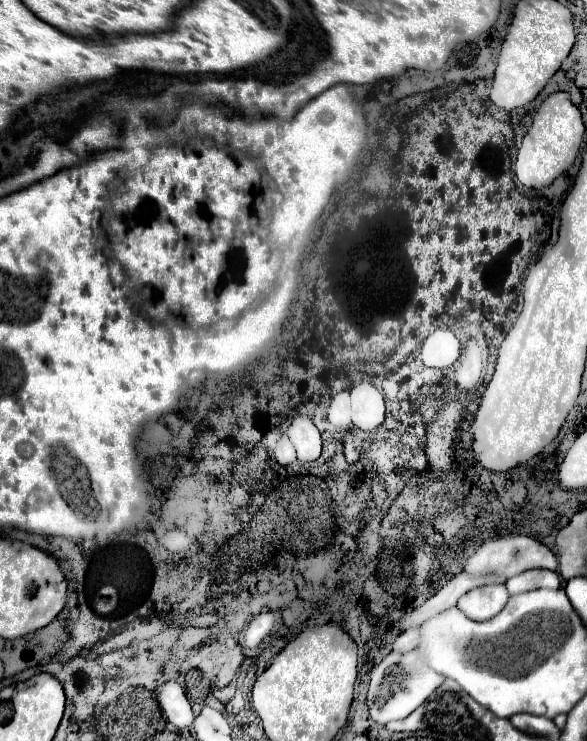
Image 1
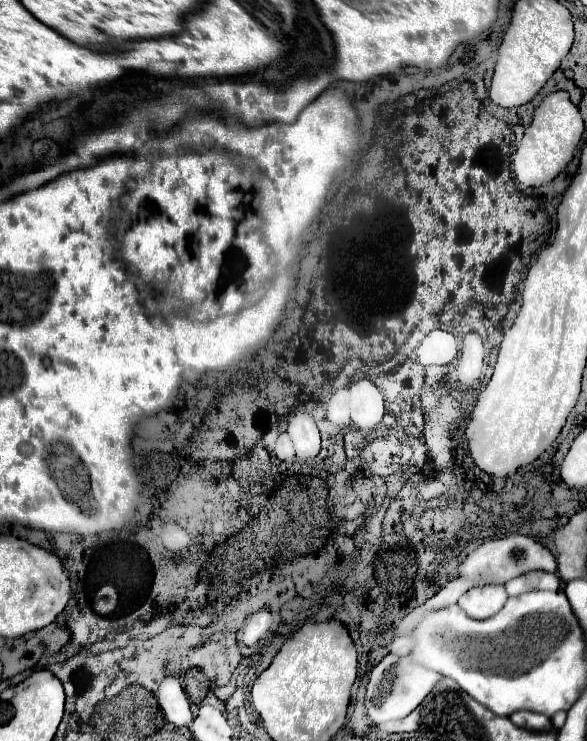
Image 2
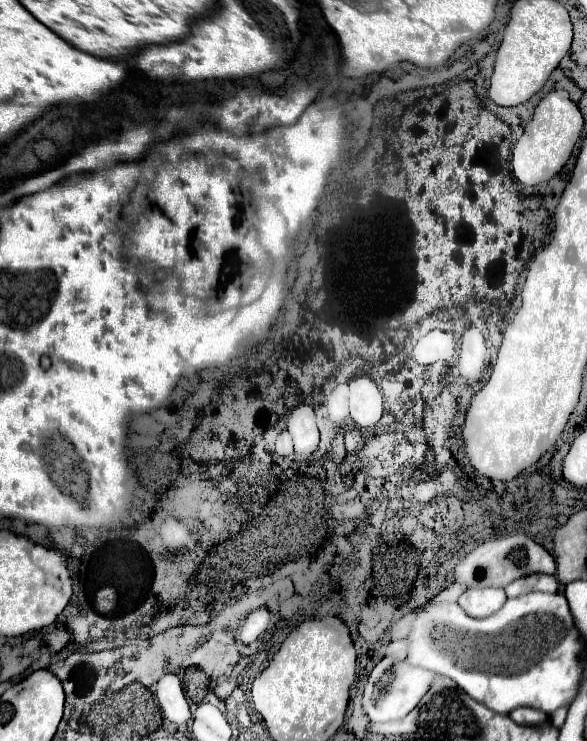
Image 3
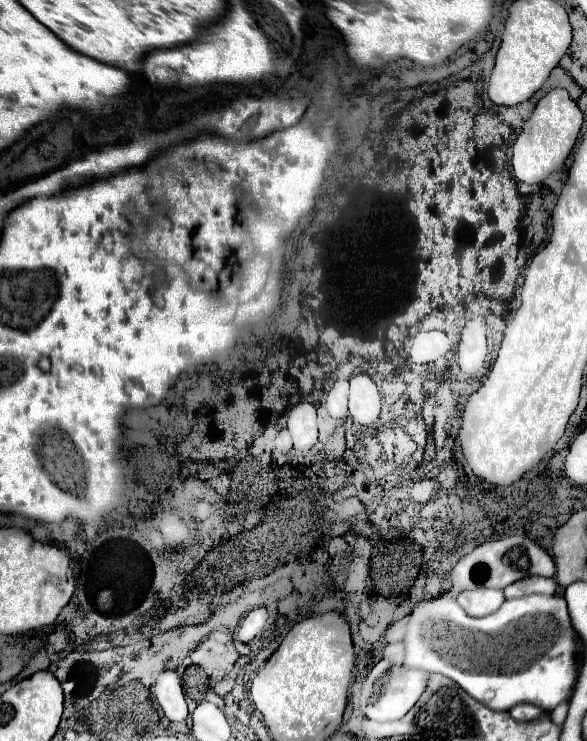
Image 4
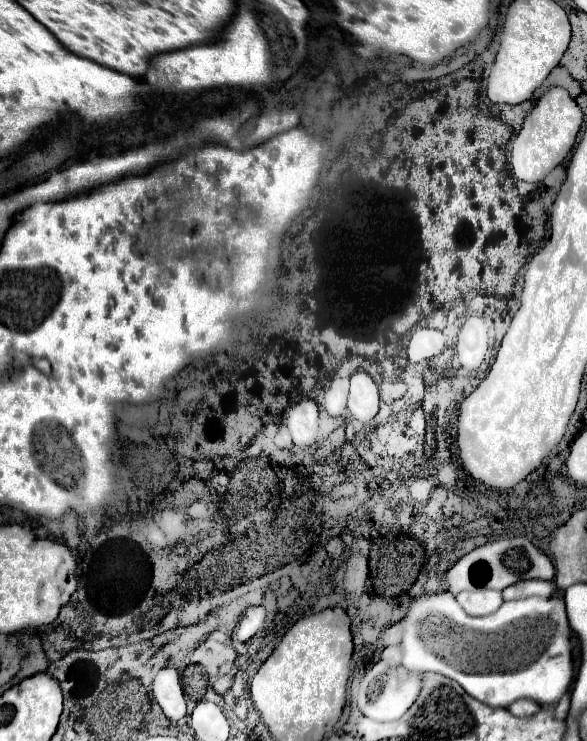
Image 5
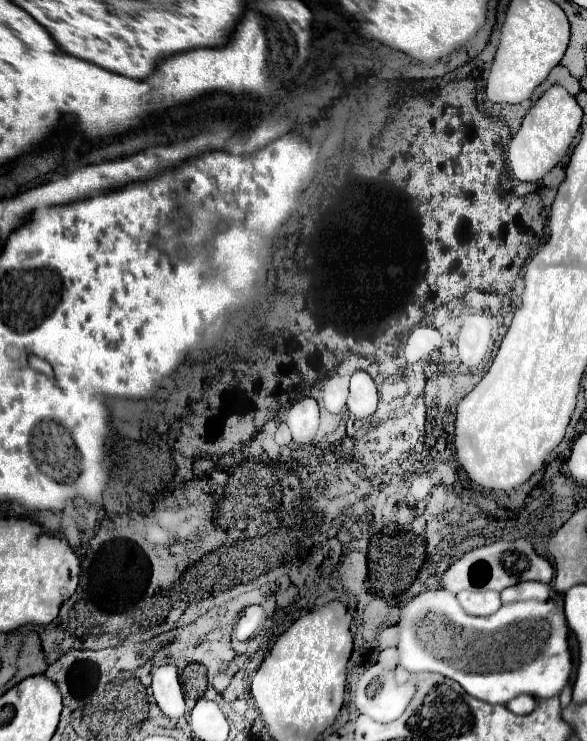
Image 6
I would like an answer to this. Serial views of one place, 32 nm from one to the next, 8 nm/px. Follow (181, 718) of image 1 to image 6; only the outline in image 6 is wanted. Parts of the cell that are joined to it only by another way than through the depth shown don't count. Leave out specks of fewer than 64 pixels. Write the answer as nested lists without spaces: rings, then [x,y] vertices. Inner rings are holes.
[[[174,664],[160,666],[154,672],[152,692],[156,704],[168,718],[180,718],[184,714],[184,694]]]

